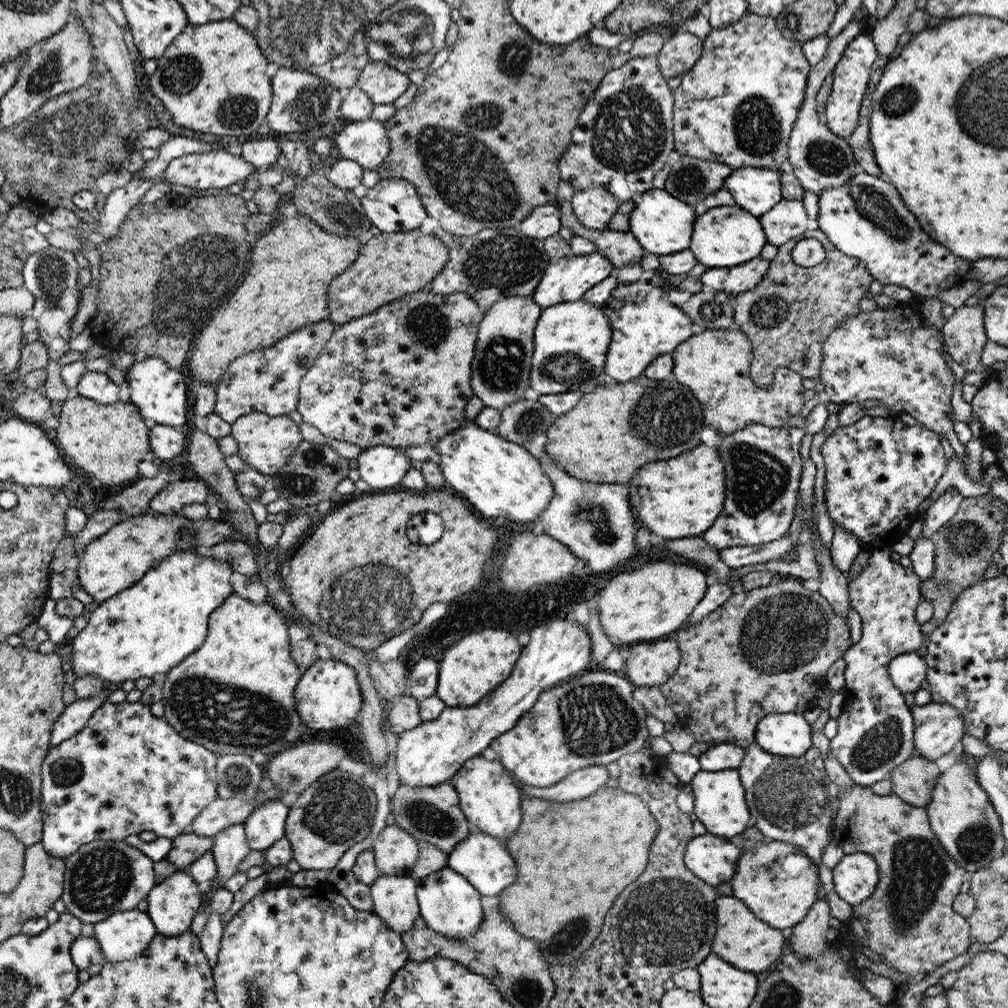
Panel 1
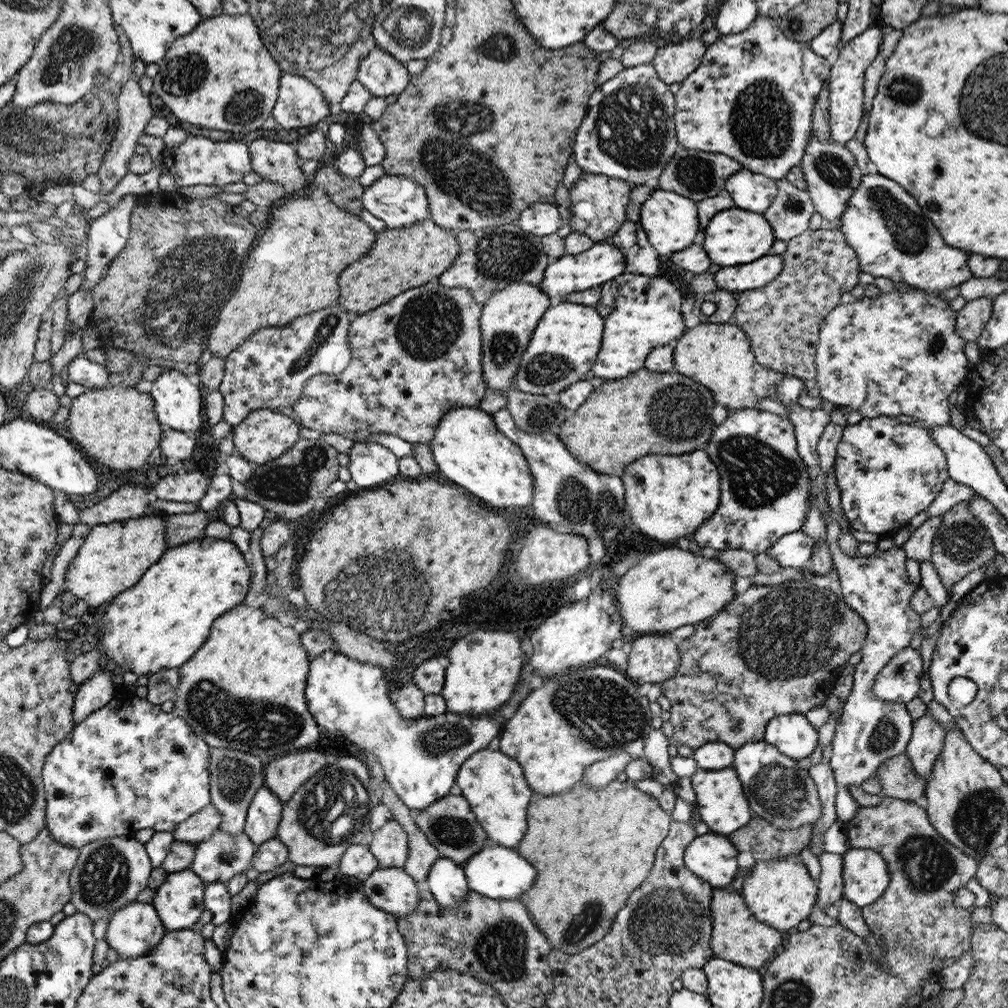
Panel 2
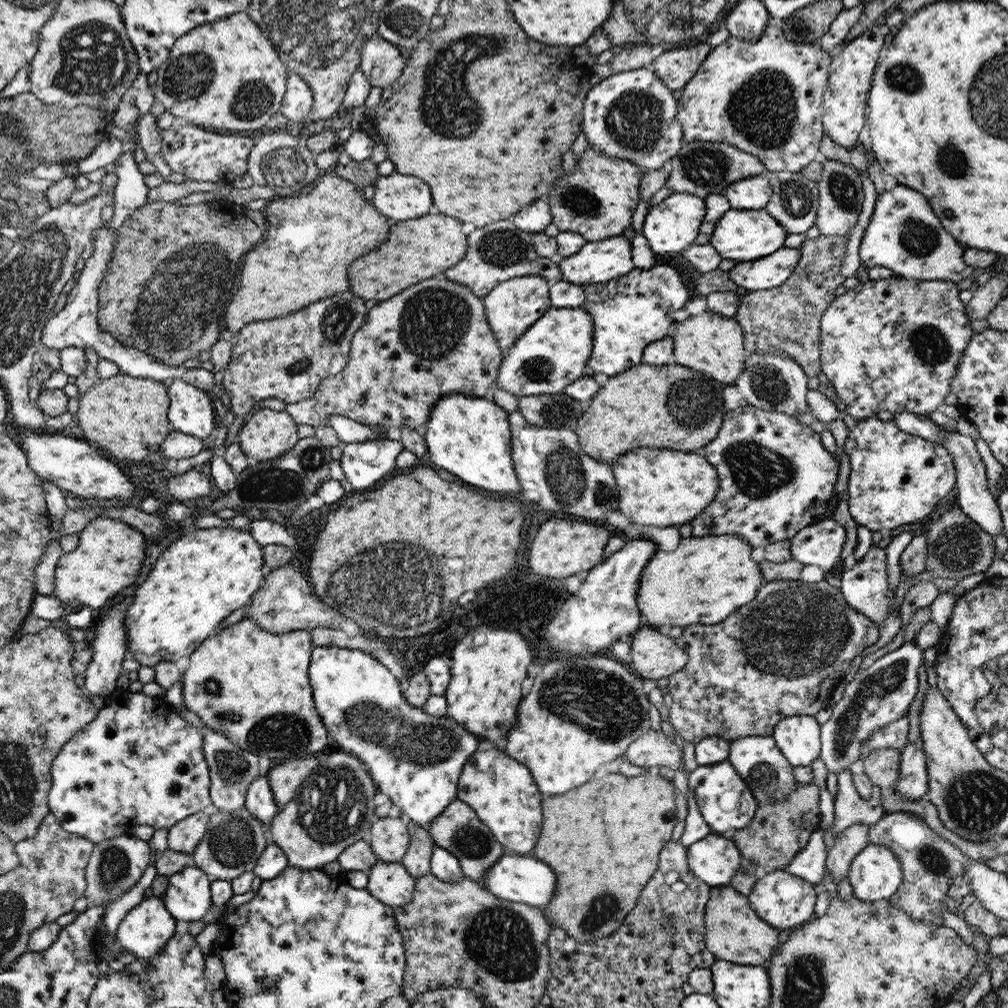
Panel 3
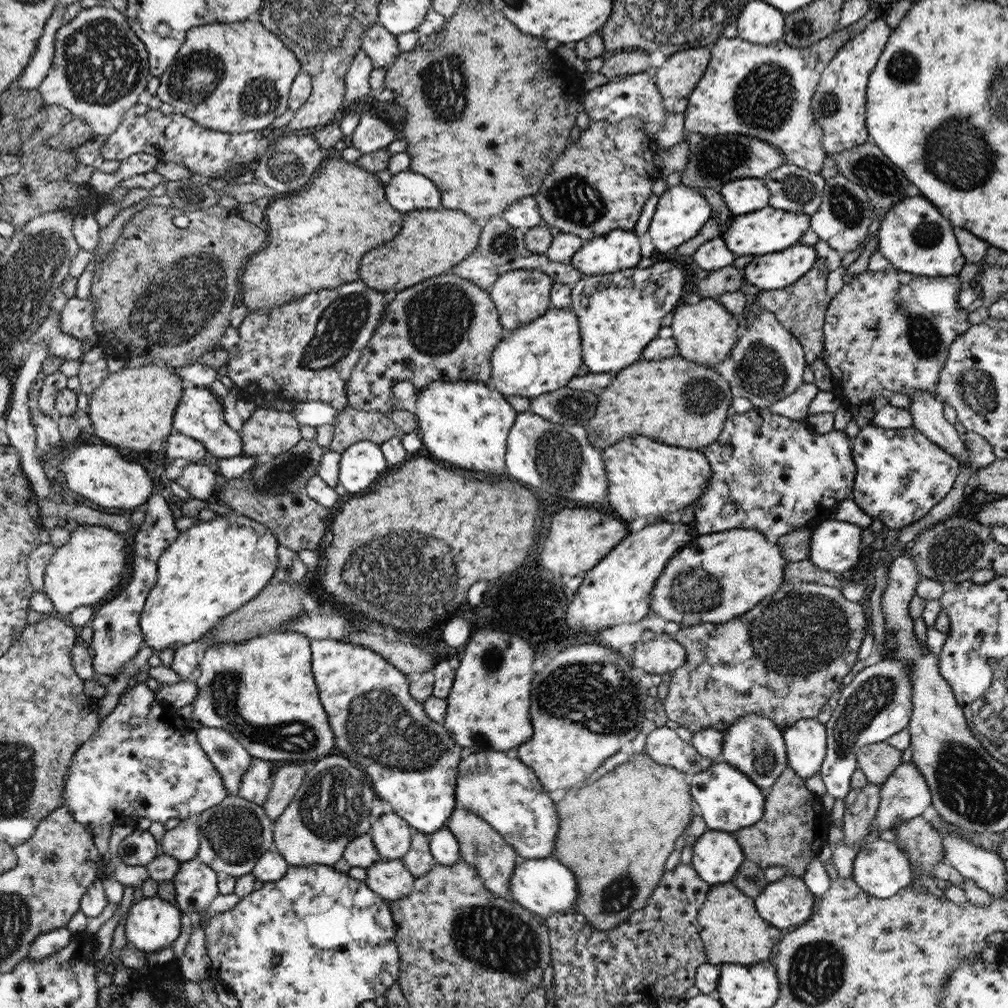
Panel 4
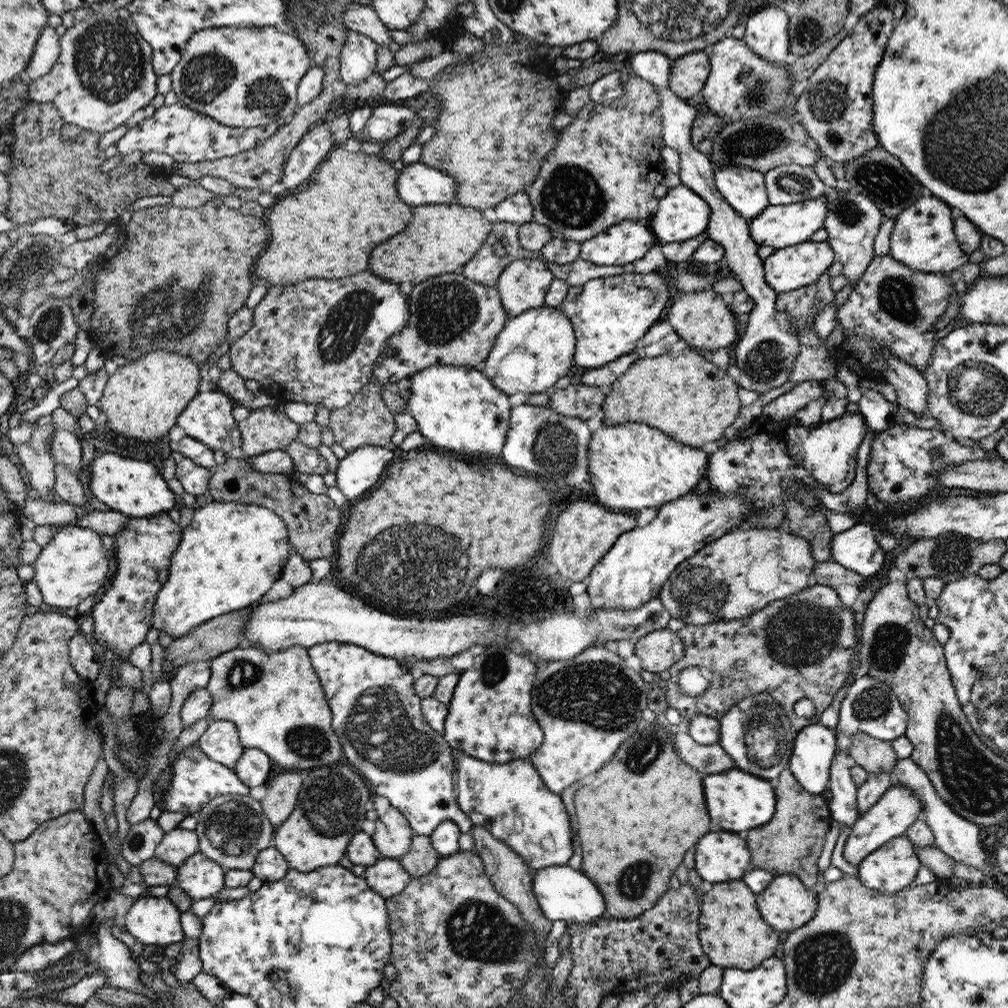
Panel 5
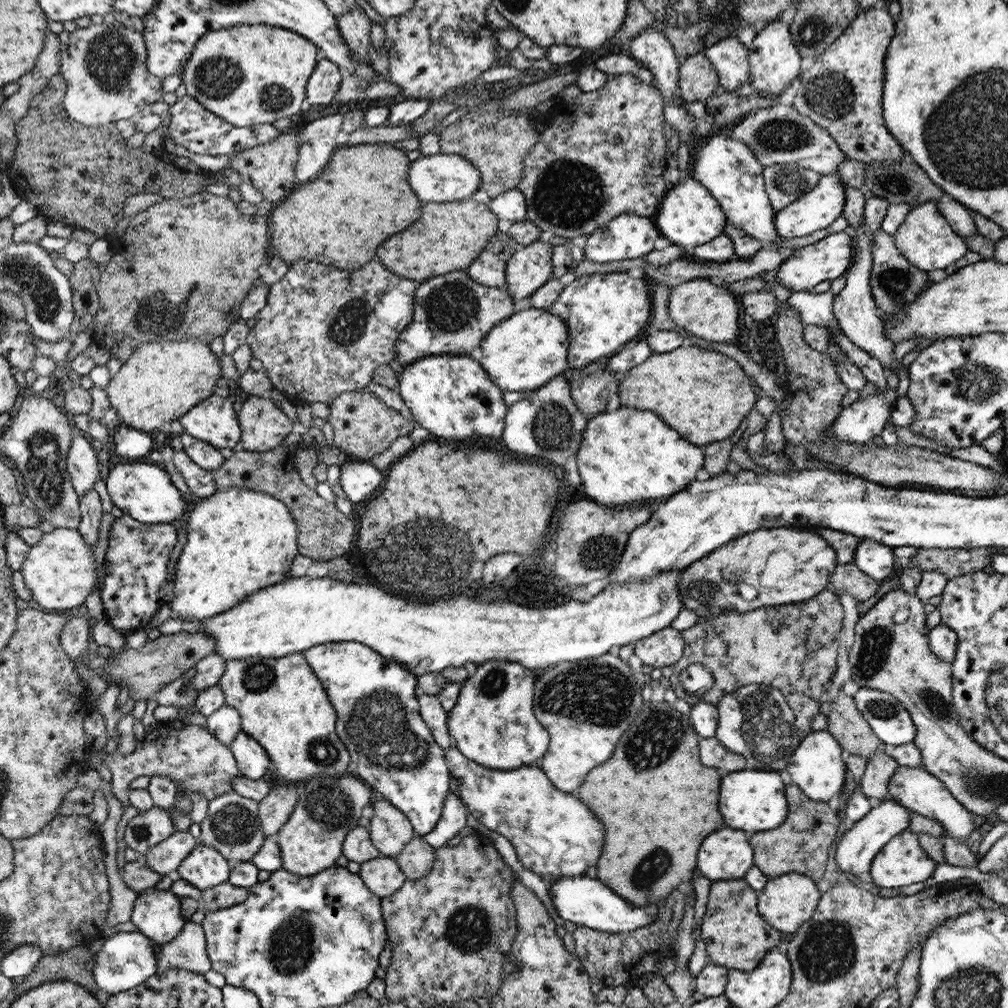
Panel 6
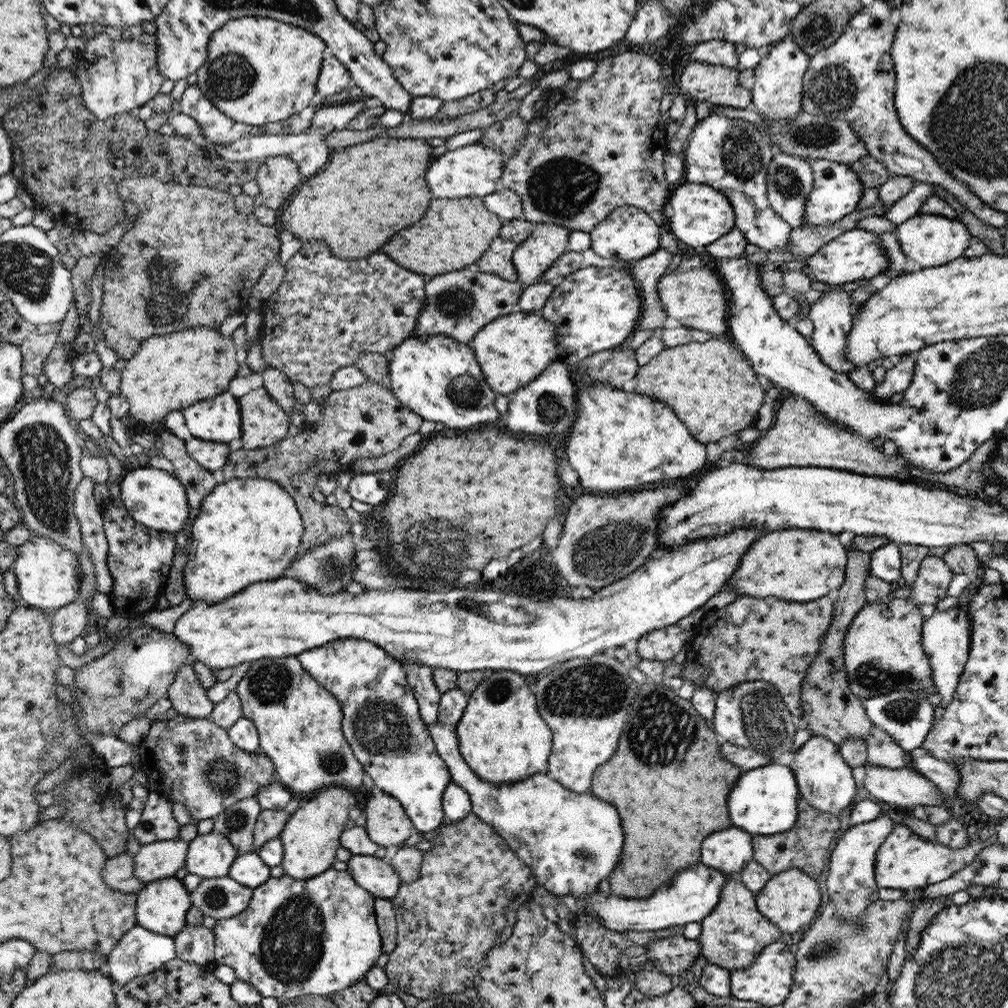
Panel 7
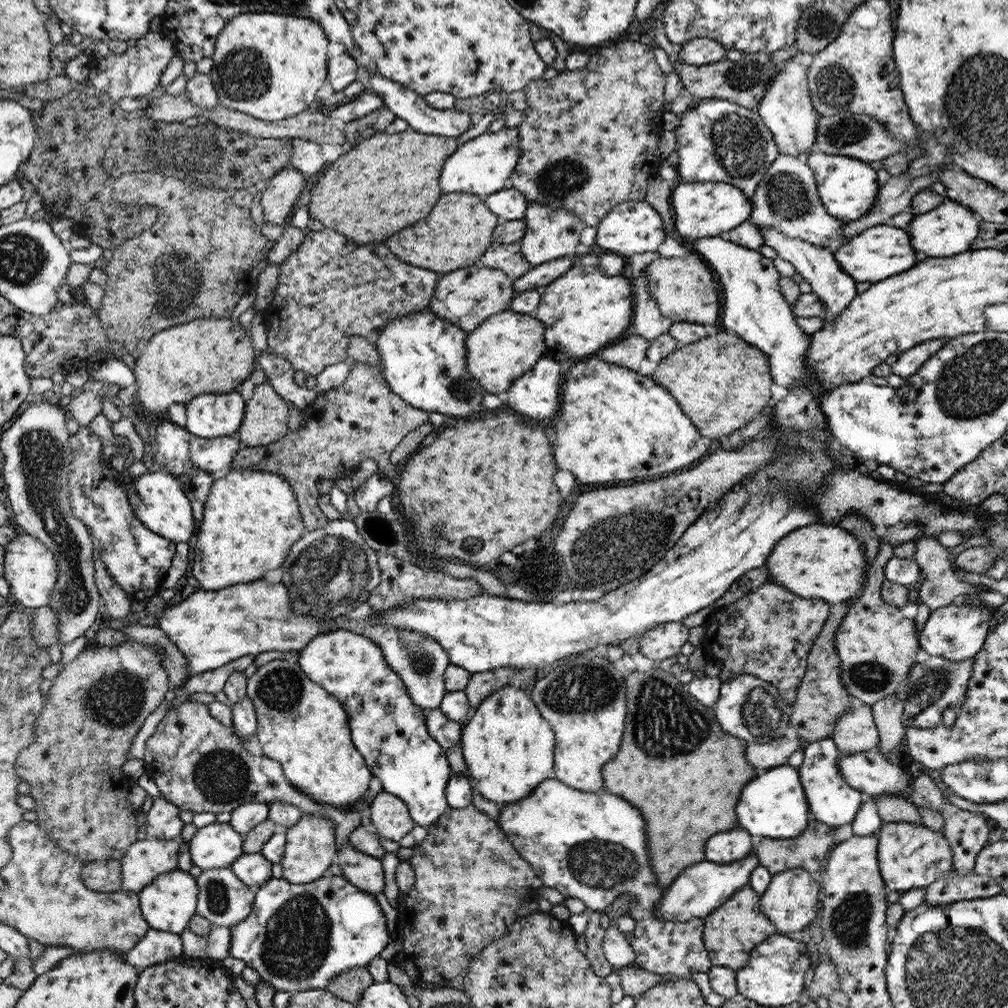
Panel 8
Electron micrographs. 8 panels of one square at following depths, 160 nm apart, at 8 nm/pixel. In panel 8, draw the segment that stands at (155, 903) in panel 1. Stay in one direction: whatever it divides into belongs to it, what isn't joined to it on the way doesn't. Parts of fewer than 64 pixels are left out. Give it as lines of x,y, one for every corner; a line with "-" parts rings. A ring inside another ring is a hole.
231,822
208,824
189,842
191,861
202,870
228,868
244,853
243,839

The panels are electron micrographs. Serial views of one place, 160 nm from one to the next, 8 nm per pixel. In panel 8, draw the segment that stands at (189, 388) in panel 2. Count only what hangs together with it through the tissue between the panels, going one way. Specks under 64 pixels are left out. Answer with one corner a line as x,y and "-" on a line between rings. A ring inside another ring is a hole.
236,390
229,393
206,393
185,404
187,422
184,428
190,435
202,438
235,436
243,425
244,404
243,396

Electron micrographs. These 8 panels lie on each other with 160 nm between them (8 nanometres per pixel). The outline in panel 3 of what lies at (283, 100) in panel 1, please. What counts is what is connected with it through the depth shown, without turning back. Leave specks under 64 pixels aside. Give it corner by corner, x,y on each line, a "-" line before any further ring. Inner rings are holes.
290,74
287,96
284,97
280,112
292,122
306,123
315,104
314,98
314,92
308,84
300,76

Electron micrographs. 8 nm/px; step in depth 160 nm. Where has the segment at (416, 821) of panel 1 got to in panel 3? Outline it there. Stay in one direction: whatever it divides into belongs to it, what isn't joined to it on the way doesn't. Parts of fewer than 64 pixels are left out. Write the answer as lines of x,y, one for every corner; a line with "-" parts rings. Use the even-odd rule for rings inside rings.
459,799
452,802
442,814
439,814
428,828
427,832
435,845
450,850
459,859
465,876
478,883
483,882
483,876
487,870
500,860
504,853
508,852
495,838
491,828
488,828
487,824
478,817
475,810

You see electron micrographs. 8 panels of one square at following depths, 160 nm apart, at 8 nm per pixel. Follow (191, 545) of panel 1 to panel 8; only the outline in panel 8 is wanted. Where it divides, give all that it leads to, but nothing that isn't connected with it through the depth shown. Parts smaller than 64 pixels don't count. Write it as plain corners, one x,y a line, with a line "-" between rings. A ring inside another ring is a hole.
25,533
11,540
5,548
4,578
10,585
11,600
16,607
38,609
52,601
59,578
59,566
55,554
39,539

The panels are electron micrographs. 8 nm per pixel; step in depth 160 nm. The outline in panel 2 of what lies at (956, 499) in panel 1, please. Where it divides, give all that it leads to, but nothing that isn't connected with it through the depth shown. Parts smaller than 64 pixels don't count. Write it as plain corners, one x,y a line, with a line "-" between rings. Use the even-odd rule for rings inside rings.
943,515
928,517
928,519
918,527
903,544
902,549
906,558
916,560
919,564
931,560
932,545
935,534
942,524

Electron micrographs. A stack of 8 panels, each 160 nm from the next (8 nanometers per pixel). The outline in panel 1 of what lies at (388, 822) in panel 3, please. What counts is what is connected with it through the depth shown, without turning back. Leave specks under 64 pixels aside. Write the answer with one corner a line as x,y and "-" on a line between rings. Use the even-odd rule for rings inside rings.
387,826
374,844
375,865
386,876
410,876
420,857
418,840
402,827

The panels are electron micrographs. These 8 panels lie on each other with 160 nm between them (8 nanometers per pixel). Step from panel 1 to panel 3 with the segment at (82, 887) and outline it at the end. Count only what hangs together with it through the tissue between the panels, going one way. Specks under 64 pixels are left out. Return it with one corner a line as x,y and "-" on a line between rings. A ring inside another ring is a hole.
133,832
97,843
86,868
85,897
90,907
100,907
102,904
118,900
133,884
136,884
150,865
150,849
151,844
140,840

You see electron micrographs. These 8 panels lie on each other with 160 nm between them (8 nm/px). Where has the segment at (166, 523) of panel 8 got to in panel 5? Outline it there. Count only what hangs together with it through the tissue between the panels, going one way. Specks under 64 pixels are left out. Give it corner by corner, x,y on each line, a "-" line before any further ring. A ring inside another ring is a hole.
99,452
88,464
88,470
92,494
112,510
118,510
132,519
150,518
174,507
173,492
170,492
164,478
160,476
161,472
158,472
158,468
153,464
122,458
112,452

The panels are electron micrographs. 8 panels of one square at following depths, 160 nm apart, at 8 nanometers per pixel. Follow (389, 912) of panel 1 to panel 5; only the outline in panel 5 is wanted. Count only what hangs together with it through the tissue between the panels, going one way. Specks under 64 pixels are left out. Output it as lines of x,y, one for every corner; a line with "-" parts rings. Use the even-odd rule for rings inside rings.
382,856
374,865
366,867
364,878
367,879
368,886
372,890
379,892
385,899
400,894
411,882
411,874
403,866
399,859

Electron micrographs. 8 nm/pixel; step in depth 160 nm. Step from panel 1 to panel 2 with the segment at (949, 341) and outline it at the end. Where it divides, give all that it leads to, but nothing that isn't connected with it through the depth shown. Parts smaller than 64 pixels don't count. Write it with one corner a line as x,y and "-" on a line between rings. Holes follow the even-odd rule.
982,297
968,302
962,310
957,312
956,333
966,343
977,342
979,336
984,332
992,316
993,304
992,299

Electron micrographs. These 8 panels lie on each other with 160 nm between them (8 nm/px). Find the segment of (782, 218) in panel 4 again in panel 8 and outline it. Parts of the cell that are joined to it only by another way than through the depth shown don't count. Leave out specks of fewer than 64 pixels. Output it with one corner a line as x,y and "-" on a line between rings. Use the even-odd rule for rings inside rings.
816,150
810,151
804,161
815,172
820,200
830,216
838,220
853,221
872,210
880,188
876,181
877,169
872,164
838,154
827,155

